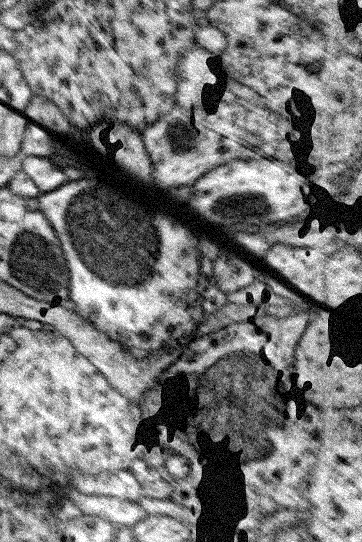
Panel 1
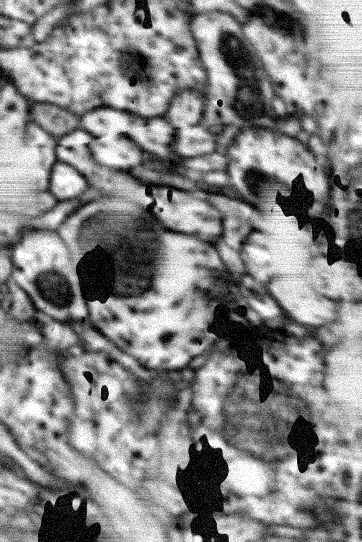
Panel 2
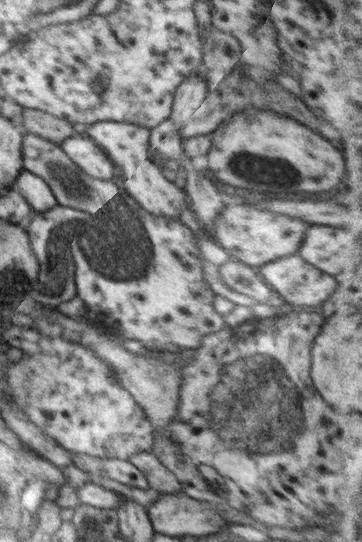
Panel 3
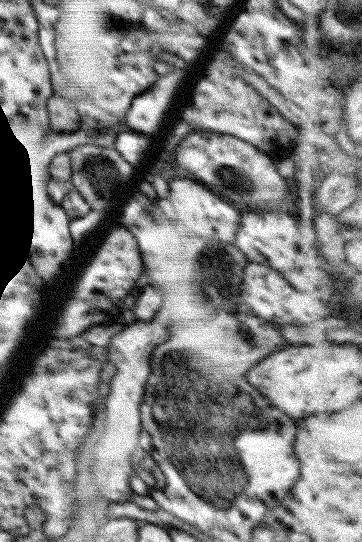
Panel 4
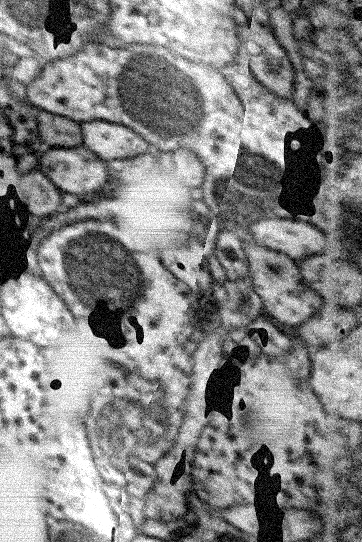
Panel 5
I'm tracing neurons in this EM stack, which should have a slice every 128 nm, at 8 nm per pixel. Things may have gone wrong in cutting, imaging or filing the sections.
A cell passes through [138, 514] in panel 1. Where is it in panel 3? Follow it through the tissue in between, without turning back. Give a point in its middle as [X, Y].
[91, 494]

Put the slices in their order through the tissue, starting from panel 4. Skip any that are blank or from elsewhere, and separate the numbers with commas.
4, 1, 3, 2, 5

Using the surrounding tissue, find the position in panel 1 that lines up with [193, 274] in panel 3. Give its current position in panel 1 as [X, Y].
[199, 270]

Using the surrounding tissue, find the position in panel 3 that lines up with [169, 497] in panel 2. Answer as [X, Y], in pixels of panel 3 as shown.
[155, 473]

